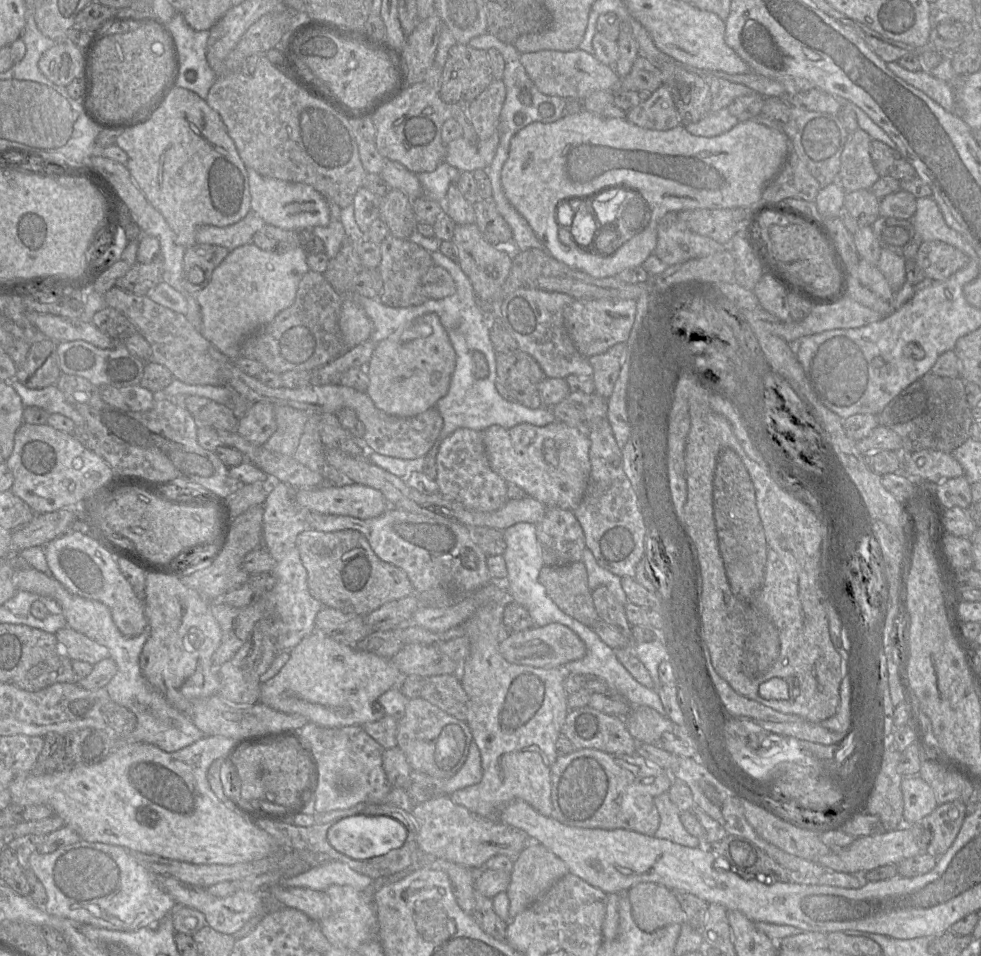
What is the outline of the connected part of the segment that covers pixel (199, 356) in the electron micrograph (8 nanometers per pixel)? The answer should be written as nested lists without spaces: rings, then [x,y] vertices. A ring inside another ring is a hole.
[[[116,286],[103,295],[106,306],[122,312],[149,343],[151,361],[166,367],[173,377],[189,385],[224,385],[227,357],[205,339],[183,314],[157,304],[147,296],[138,296]]]

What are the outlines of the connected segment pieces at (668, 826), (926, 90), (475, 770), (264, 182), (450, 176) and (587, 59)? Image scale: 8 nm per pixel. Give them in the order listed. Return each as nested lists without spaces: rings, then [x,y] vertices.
[[[667,792],[655,797],[654,804],[660,817],[659,827],[654,837],[690,848],[697,848],[702,845],[700,840],[684,828],[680,820],[681,811],[670,800]]]
[[[897,62],[886,63],[897,77],[901,78],[950,113],[956,113],[956,103],[950,83],[942,81],[923,70],[912,72],[901,67]]]
[[[474,741],[471,742],[467,759],[461,769],[451,778],[442,782],[442,793],[451,795],[457,790],[478,784],[482,779],[480,752]]]
[[[246,168],[249,178],[251,210],[257,213],[265,224],[293,231],[328,226],[331,221],[331,205],[335,204],[329,203],[312,186],[264,177],[254,169]]]
[[[442,162],[434,171],[416,174],[422,186],[423,196],[435,201],[445,199],[449,186],[457,181],[461,171]]]
[[[541,50],[520,54],[520,61],[540,92],[567,100],[584,100],[595,91],[622,92],[621,78],[614,67],[602,64],[594,55],[581,50]]]

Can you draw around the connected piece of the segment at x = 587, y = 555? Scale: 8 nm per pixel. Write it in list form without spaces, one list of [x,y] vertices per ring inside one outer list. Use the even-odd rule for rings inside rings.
[[[587,547],[583,551],[582,562],[586,567],[590,590],[592,591],[598,586],[606,586],[617,601],[625,607],[629,600],[622,588],[621,577],[600,566]]]

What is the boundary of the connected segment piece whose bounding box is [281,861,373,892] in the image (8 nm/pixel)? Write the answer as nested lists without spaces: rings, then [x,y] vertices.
[[[327,861],[306,872],[289,875],[282,880],[281,886],[308,888],[324,892],[332,885],[346,885],[358,891],[364,891],[372,881],[371,878],[355,872],[342,862]]]

